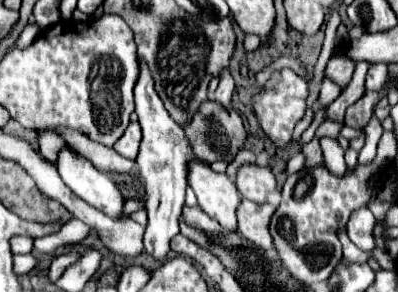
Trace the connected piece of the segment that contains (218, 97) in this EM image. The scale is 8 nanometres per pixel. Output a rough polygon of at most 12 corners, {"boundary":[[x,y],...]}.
{"boundary":[[229,70],[221,72],[215,102],[223,108],[231,106],[235,90]]}

